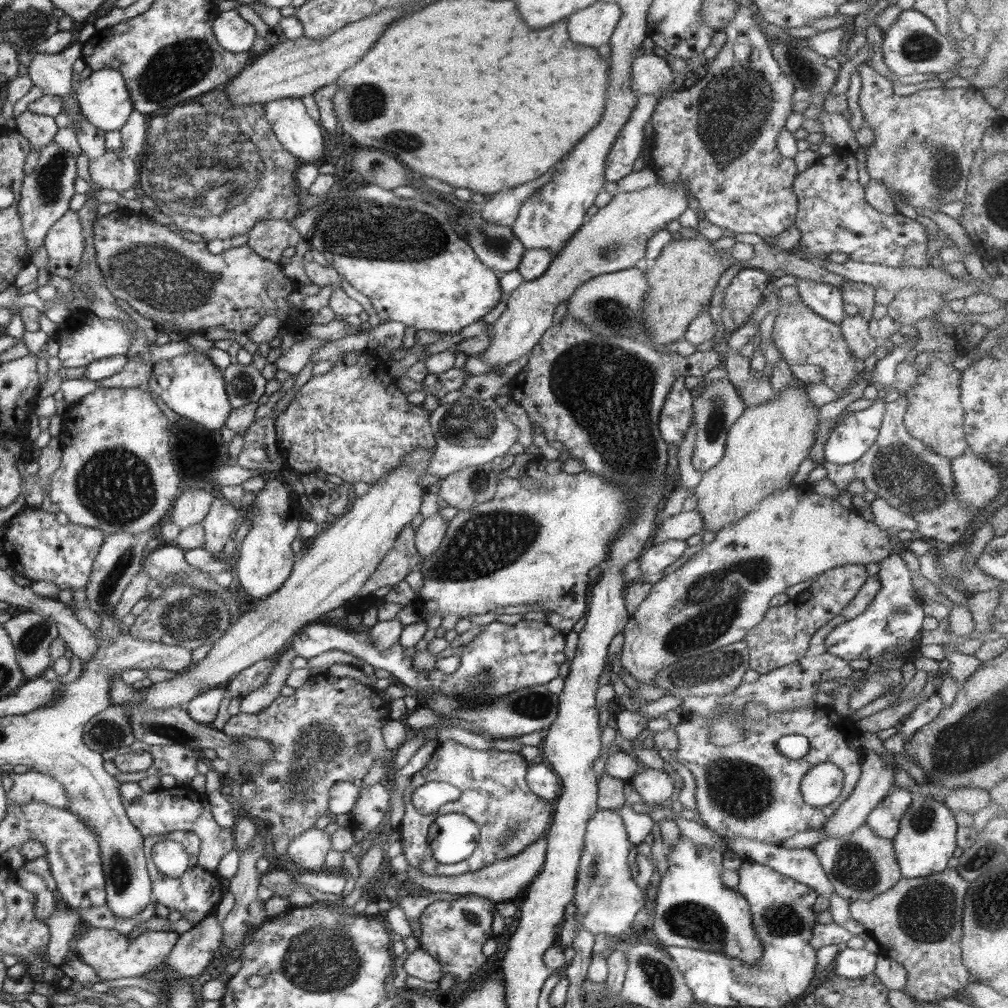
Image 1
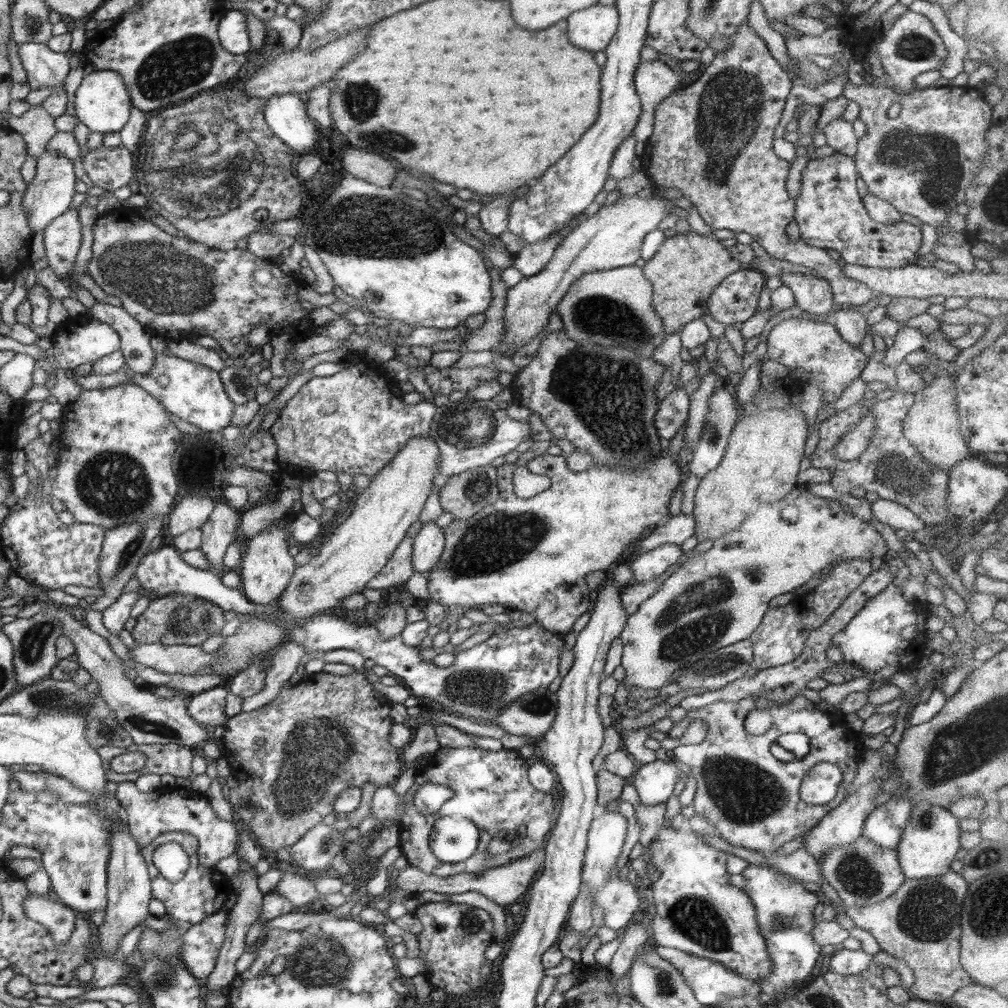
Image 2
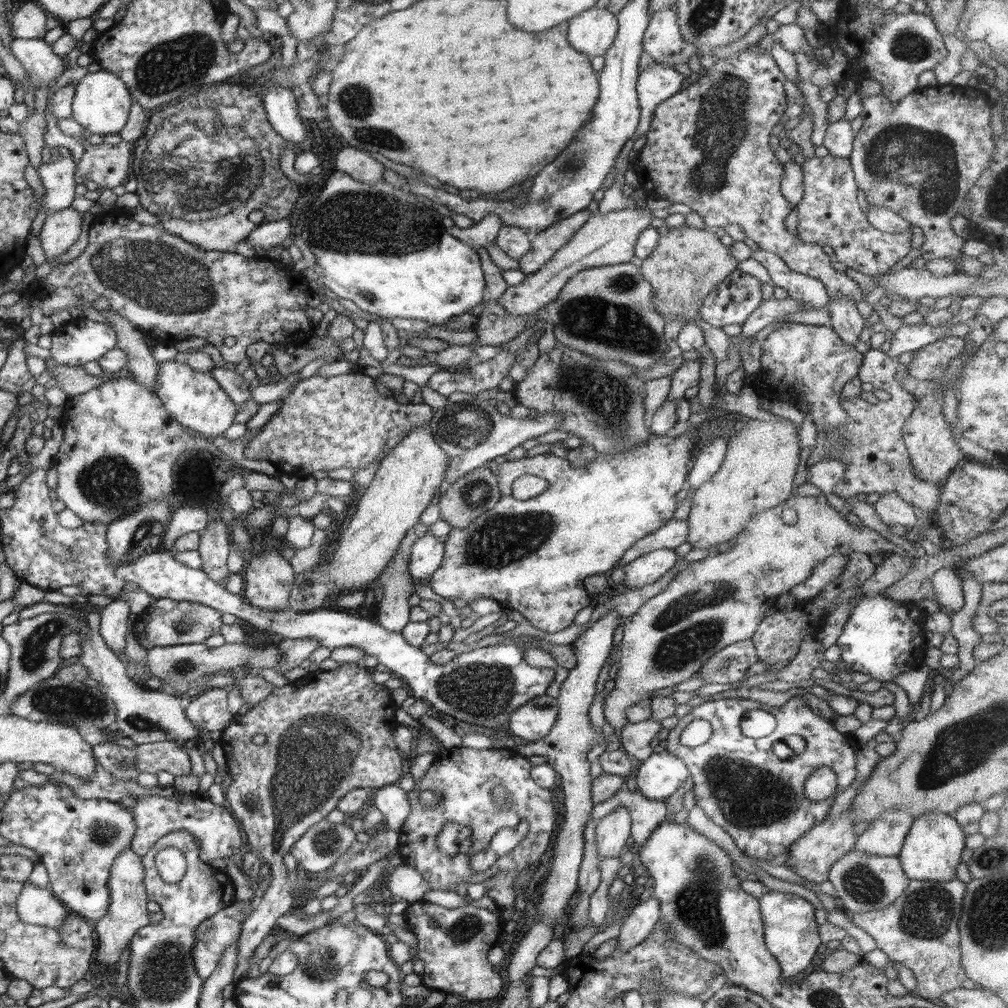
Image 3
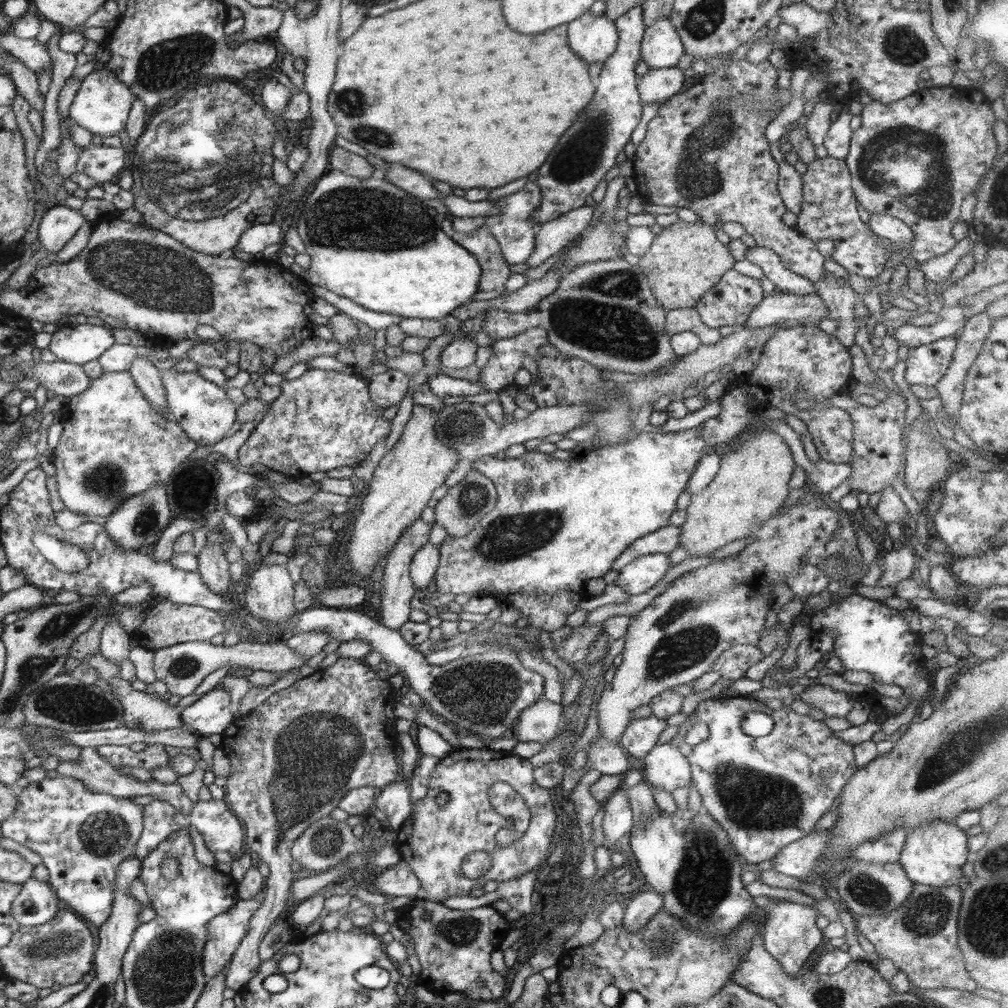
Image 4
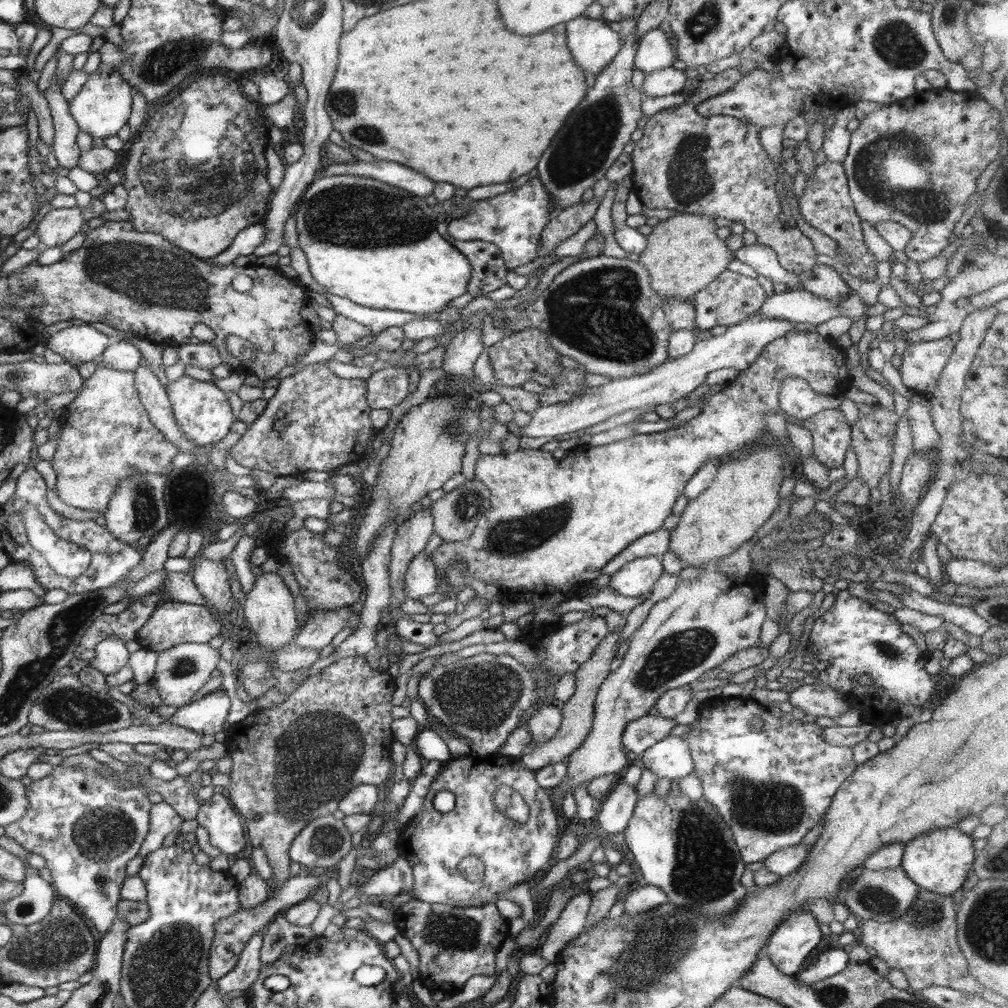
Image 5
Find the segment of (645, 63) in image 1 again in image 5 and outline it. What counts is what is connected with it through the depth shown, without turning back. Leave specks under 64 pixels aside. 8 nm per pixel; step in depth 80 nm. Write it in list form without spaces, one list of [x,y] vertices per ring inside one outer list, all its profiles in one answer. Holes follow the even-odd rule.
[[[666,67],[646,75],[642,84],[644,97],[662,97],[681,93],[686,86],[686,74],[675,67]]]

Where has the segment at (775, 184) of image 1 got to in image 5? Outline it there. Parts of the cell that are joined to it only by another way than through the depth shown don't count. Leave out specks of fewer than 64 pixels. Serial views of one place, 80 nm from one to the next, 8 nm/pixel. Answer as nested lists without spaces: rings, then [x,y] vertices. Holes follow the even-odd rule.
[[[730,68],[723,70],[722,72],[716,74],[716,77],[712,78],[712,80],[701,80],[701,84],[696,90],[685,94],[688,97],[688,100],[682,104],[681,106],[676,106],[675,108],[666,108],[666,110],[660,110],[660,112],[656,112],[652,118],[649,118],[646,123],[642,134],[642,138],[635,143],[636,147],[632,154],[630,154],[630,158],[632,159],[633,171],[631,172],[631,180],[633,182],[632,190],[637,194],[638,198],[641,200],[642,205],[650,209],[668,209],[668,210],[676,210],[680,211],[680,213],[690,213],[690,214],[698,214],[698,216],[708,216],[708,218],[712,218],[712,220],[717,220],[719,222],[725,223],[737,223],[740,222],[744,225],[745,230],[751,230],[757,236],[757,242],[771,248],[774,252],[776,252],[779,263],[790,272],[800,274],[802,271],[810,270],[812,267],[815,267],[816,261],[816,251],[814,251],[814,245],[807,237],[804,237],[799,229],[794,229],[788,227],[783,221],[782,217],[782,208],[781,202],[778,199],[778,195],[776,193],[776,189],[774,189],[774,185],[776,184],[776,180],[779,176],[777,172],[777,168],[774,167],[774,162],[770,160],[768,154],[764,151],[760,144],[760,131],[762,128],[759,126],[755,126],[752,123],[746,123],[744,121],[738,121],[738,119],[732,116],[724,116],[724,115],[714,115],[710,117],[704,117],[702,115],[698,115],[698,111],[696,108],[702,104],[702,102],[706,102],[706,100],[710,100],[710,98],[714,98],[714,96],[720,96],[720,94],[724,94],[724,92],[728,92],[732,86],[736,86],[744,76],[748,76],[749,73],[742,74],[739,72],[737,68]]]

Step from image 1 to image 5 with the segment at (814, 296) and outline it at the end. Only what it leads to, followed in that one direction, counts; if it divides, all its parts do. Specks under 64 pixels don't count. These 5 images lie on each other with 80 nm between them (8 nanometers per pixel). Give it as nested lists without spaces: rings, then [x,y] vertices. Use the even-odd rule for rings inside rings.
[[[760,243],[751,246],[743,245],[733,252],[733,257],[748,266],[752,266],[758,274],[770,278],[773,283],[786,284],[789,289],[801,288],[796,273],[786,270],[780,263],[776,252]]]

